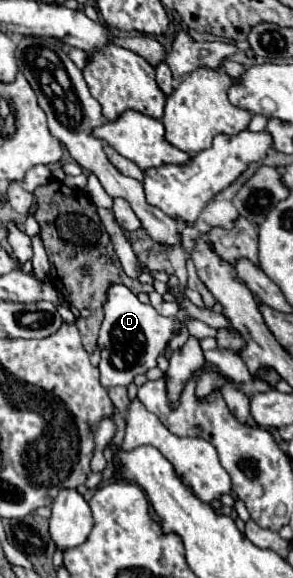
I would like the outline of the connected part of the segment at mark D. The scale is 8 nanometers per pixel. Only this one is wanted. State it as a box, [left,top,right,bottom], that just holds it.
[99,283,181,387]

